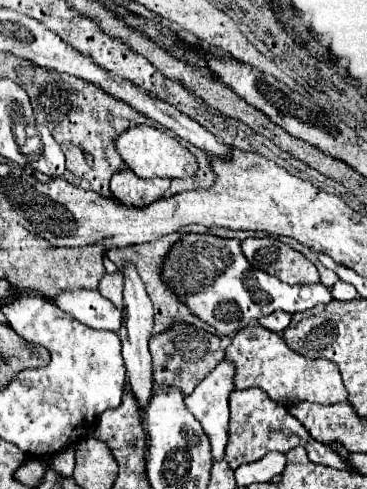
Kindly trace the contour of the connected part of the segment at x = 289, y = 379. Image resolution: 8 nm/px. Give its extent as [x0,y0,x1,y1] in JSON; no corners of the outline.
[226,325,348,407]

